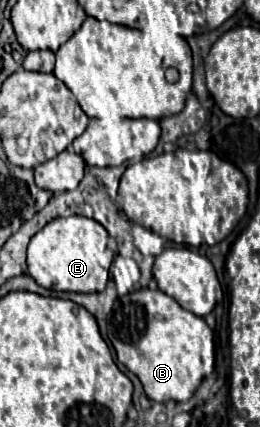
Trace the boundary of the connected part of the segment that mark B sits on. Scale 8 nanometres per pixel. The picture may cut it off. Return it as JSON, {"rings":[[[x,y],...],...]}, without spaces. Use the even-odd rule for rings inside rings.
{"rings":[[[140,289],[132,291],[124,297],[118,297],[114,303],[112,313],[108,315],[108,339],[112,347],[116,349],[116,357],[120,363],[124,363],[144,385],[146,395],[152,401],[166,403],[166,401],[178,401],[184,403],[188,401],[194,391],[200,387],[200,383],[209,377],[215,369],[216,357],[212,355],[215,347],[212,339],[212,329],[207,325],[205,319],[186,311],[184,307],[178,305],[176,299],[162,291],[150,291],[150,289]]]}

